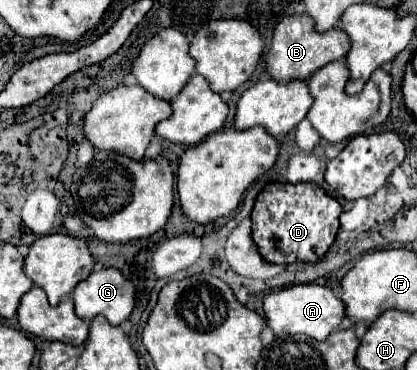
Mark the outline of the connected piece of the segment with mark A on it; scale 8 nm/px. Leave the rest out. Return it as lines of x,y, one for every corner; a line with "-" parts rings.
297,284
297,286
273,290
265,294
263,300
267,326
275,332
275,336
305,334
315,340
325,340
333,330
339,328
339,324
345,318
343,308
345,308
343,302
333,294
333,290
319,284

